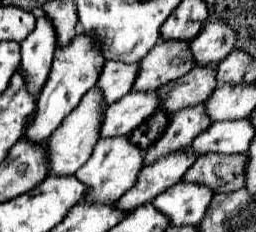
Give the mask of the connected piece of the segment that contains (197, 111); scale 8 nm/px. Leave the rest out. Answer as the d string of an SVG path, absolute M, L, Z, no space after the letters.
M204 104L180 110L170 118L164 134L144 152L144 166L160 160L162 156L182 150L182 146L188 146L196 138L196 134L210 126L210 118L206 118L202 106Z

